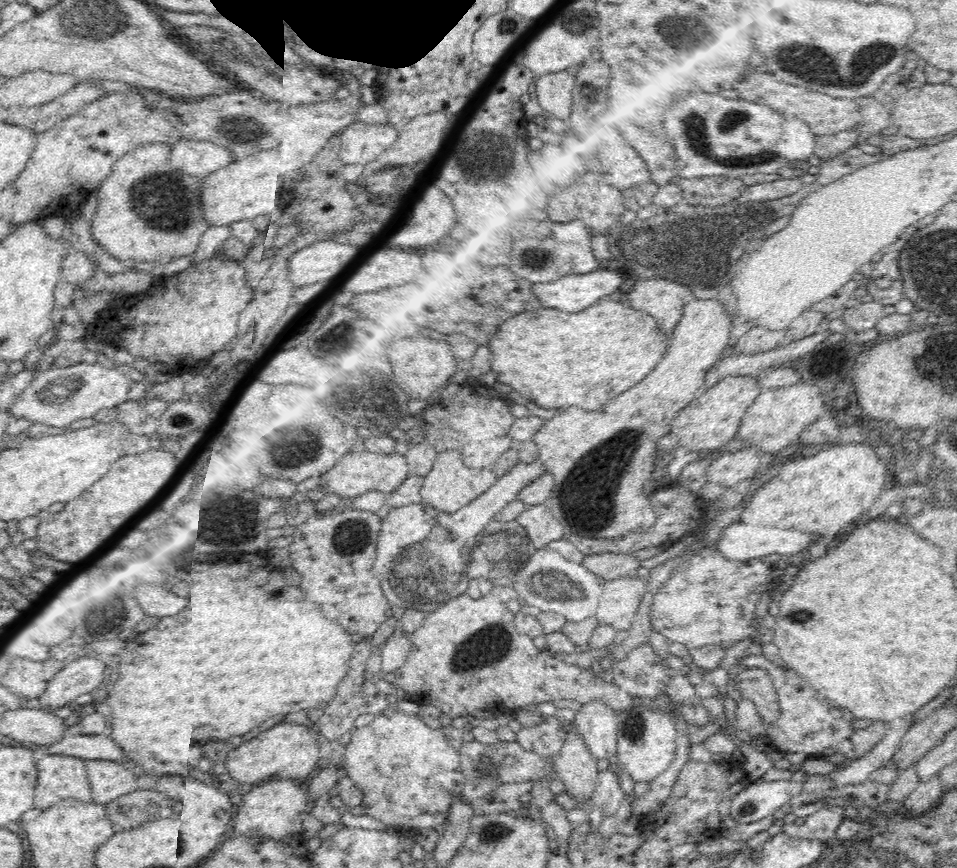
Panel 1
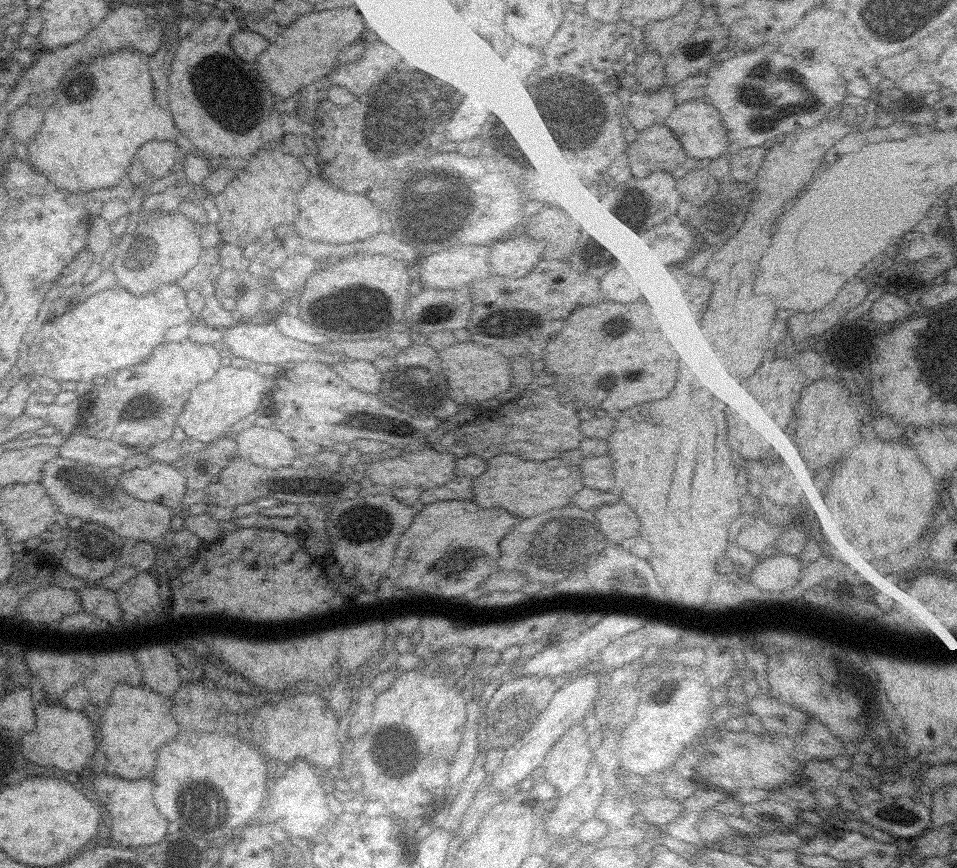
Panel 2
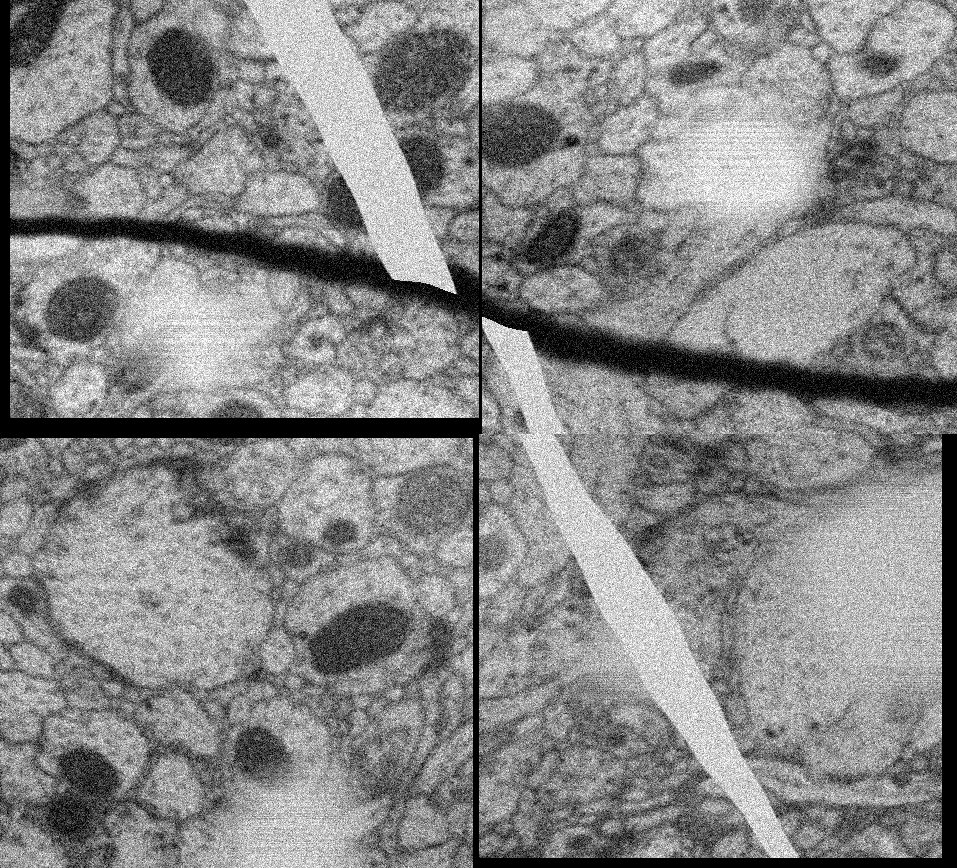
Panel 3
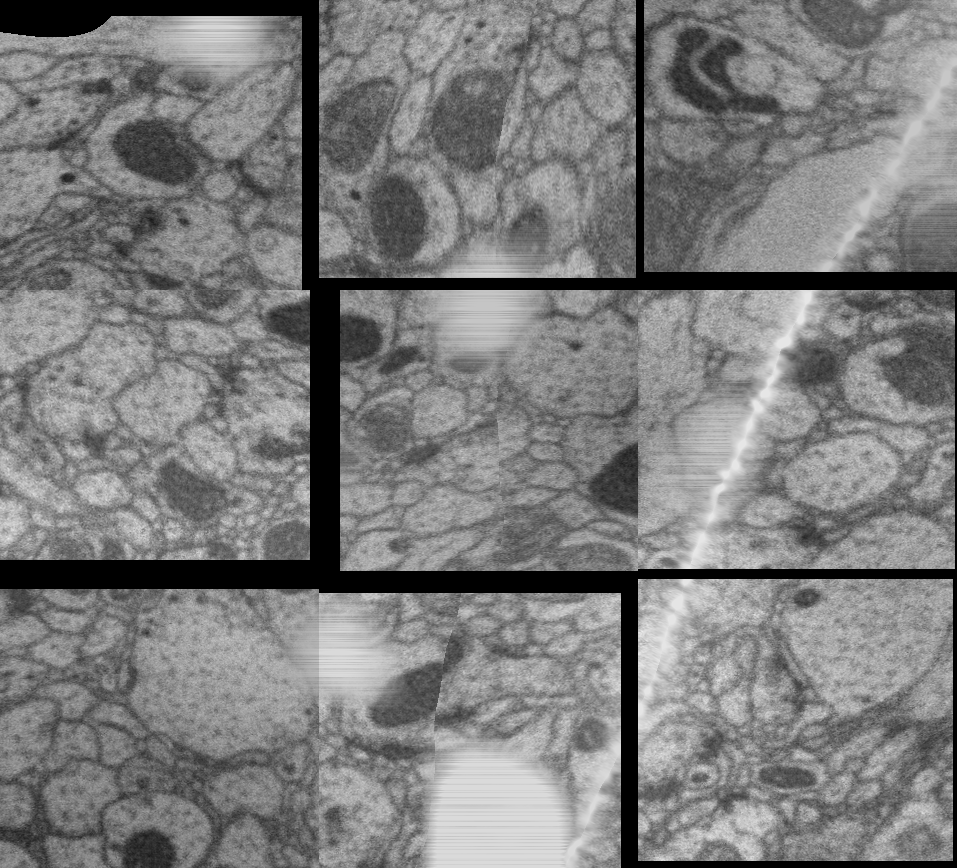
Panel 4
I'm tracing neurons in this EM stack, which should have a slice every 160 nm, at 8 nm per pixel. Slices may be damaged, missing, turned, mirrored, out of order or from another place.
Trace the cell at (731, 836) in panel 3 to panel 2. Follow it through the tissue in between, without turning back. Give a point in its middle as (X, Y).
(947, 803)

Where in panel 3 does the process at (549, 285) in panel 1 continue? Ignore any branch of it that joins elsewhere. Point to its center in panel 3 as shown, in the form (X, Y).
(568, 289)

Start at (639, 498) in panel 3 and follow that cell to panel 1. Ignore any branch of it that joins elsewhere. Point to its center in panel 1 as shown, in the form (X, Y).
(741, 543)

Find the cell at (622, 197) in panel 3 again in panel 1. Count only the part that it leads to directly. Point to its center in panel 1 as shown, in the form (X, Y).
(596, 204)

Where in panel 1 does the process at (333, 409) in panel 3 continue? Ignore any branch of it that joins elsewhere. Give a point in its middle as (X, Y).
(359, 472)

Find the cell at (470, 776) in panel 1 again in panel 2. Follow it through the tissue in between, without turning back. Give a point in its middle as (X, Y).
(514, 709)

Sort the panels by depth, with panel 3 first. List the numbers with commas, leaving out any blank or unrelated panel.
3, 2, 4, 1

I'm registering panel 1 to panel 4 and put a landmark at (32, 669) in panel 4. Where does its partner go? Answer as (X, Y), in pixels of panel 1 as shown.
(12, 700)

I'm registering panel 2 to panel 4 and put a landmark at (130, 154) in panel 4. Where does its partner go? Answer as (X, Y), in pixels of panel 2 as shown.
(200, 94)

